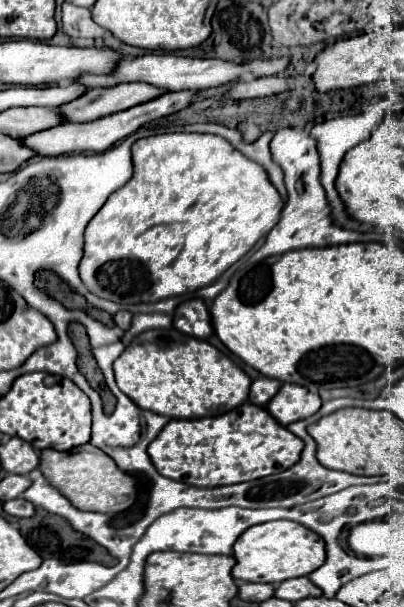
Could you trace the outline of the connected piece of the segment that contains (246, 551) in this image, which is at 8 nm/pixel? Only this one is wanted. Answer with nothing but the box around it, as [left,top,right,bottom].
[233,520,325,584]

